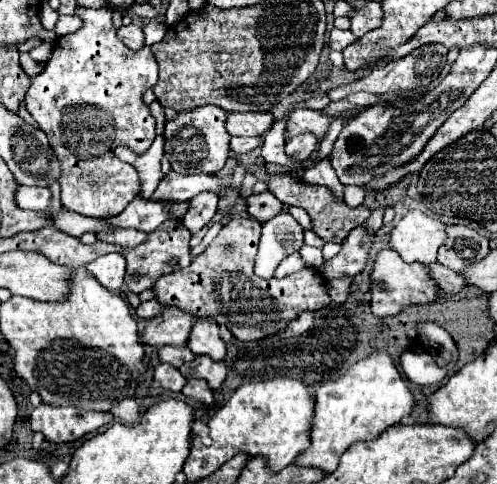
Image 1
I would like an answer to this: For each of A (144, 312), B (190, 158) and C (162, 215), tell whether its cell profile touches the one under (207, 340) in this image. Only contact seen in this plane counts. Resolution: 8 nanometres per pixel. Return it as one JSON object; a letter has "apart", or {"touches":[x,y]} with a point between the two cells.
{"A":"apart","B":"apart","C":"apart"}

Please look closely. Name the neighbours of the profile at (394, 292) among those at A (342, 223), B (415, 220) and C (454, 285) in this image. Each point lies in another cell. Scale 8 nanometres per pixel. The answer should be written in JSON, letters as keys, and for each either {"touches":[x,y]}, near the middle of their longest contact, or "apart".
{"A":"apart","B":{"touches":[404,260]},"C":{"touches":[433,279]}}

